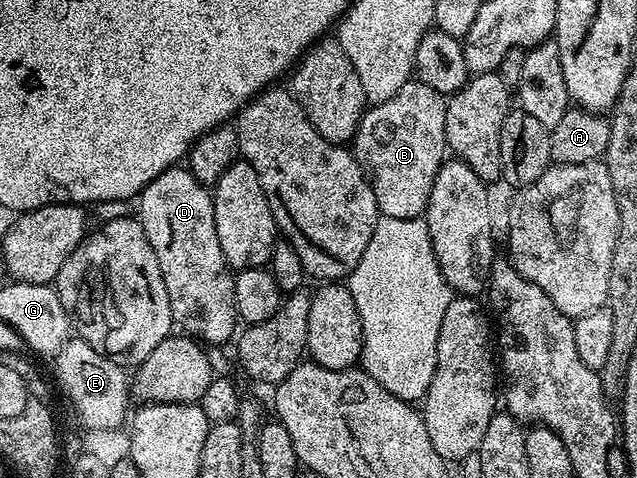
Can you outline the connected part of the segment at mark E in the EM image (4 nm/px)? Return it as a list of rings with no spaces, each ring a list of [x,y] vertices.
[[[68,338],[59,351],[53,356],[55,361],[55,376],[59,379],[59,384],[63,387],[65,395],[71,399],[73,407],[79,411],[79,416],[84,420],[88,429],[108,428],[122,429],[125,421],[129,416],[129,408],[127,412],[127,392],[129,396],[129,376],[125,371],[122,363],[116,362],[110,356],[102,356],[97,354],[97,350],[93,350],[93,346],[89,346],[89,342],[78,338]]]

